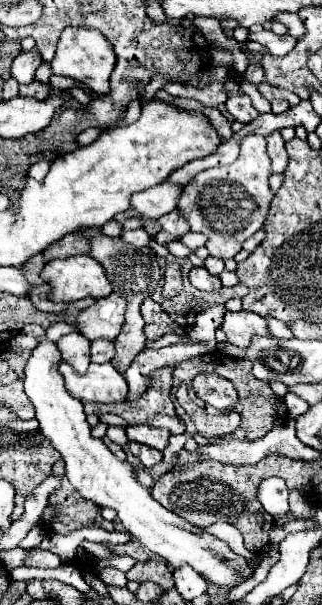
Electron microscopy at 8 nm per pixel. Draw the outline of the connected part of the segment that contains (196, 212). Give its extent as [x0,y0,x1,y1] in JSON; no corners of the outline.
[177,134,273,260]

